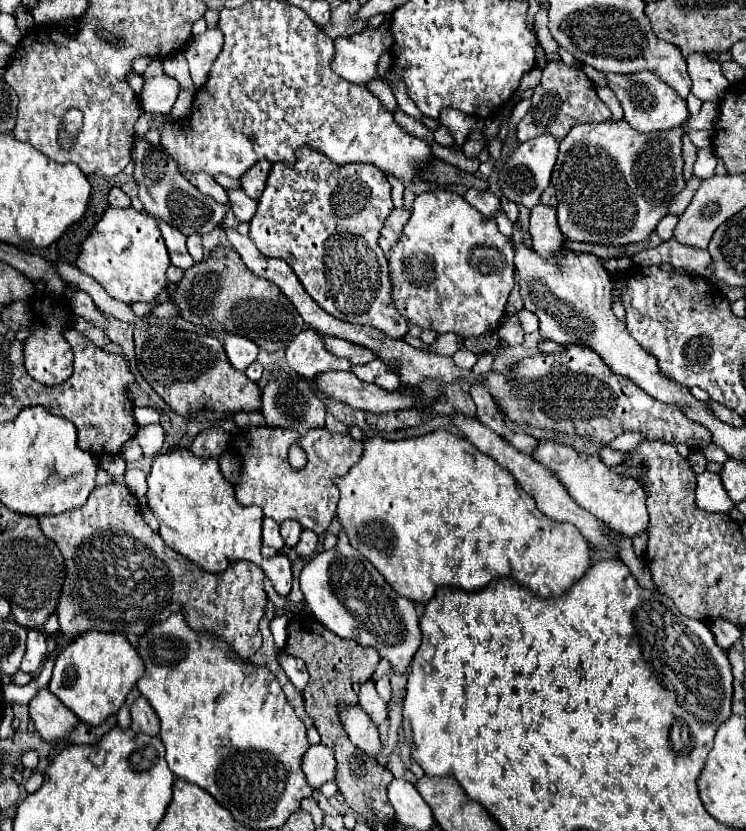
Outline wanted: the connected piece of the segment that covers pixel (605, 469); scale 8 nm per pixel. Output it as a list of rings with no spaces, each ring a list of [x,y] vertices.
[[[539,440],[537,448],[531,452],[531,458],[547,466],[547,470],[551,470],[555,478],[559,478],[565,490],[569,490],[571,498],[581,508],[591,512],[595,518],[605,522],[611,530],[627,538],[633,538],[635,534],[647,528],[649,514],[645,508],[645,498],[647,498],[645,490],[635,478],[619,476],[611,466],[603,464],[599,454],[581,454],[573,446],[565,446],[555,440]]]

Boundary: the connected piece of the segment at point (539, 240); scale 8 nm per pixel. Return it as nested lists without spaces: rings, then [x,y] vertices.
[[[537,204],[531,208],[531,220],[529,220],[529,232],[533,238],[533,246],[541,256],[551,256],[559,250],[563,250],[563,234],[557,226],[555,208],[547,204]]]

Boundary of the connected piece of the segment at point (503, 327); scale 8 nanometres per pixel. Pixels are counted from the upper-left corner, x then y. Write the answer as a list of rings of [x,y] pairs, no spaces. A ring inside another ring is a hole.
[[[505,314],[499,322],[499,328],[497,328],[501,340],[505,340],[509,346],[515,346],[515,344],[521,344],[523,342],[523,328],[521,328],[521,322],[515,314]]]

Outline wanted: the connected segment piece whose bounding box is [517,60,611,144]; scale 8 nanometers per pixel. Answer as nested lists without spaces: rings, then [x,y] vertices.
[[[551,62],[543,68],[543,78],[539,86],[535,88],[535,94],[531,98],[531,108],[527,116],[517,124],[517,140],[527,142],[531,138],[537,138],[541,134],[551,134],[557,140],[561,140],[575,124],[581,122],[607,122],[611,118],[609,108],[595,96],[593,82],[577,68],[571,68],[567,64]]]

